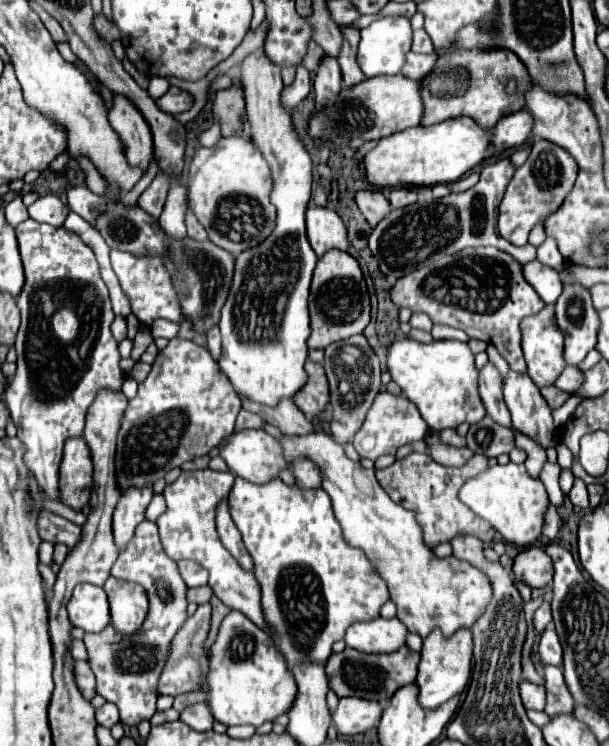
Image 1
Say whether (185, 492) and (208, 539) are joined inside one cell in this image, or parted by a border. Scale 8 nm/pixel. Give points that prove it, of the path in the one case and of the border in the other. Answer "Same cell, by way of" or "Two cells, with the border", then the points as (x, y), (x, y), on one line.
Same cell, by way of (200, 526)

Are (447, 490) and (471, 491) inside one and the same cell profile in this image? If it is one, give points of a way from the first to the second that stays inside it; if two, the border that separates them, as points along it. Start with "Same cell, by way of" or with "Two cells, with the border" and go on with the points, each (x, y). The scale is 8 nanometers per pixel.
Two cells, with the border (488, 467), (484, 473), (469, 479), (461, 487), (458, 498), (472, 512), (488, 521), (495, 528), (497, 535)

